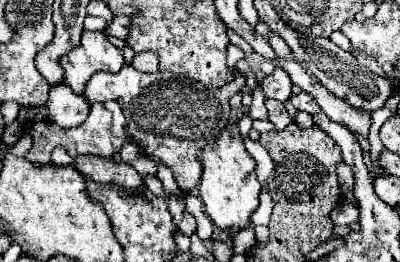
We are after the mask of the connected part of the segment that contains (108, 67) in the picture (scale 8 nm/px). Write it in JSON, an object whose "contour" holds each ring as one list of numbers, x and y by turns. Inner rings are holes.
{"contour":[[84,31,82,45,64,55,60,59,60,65,66,73,66,85,70,85,74,93,84,95,86,81,94,73,98,71,118,73,124,65,124,59,122,49,108,43,102,31]]}

